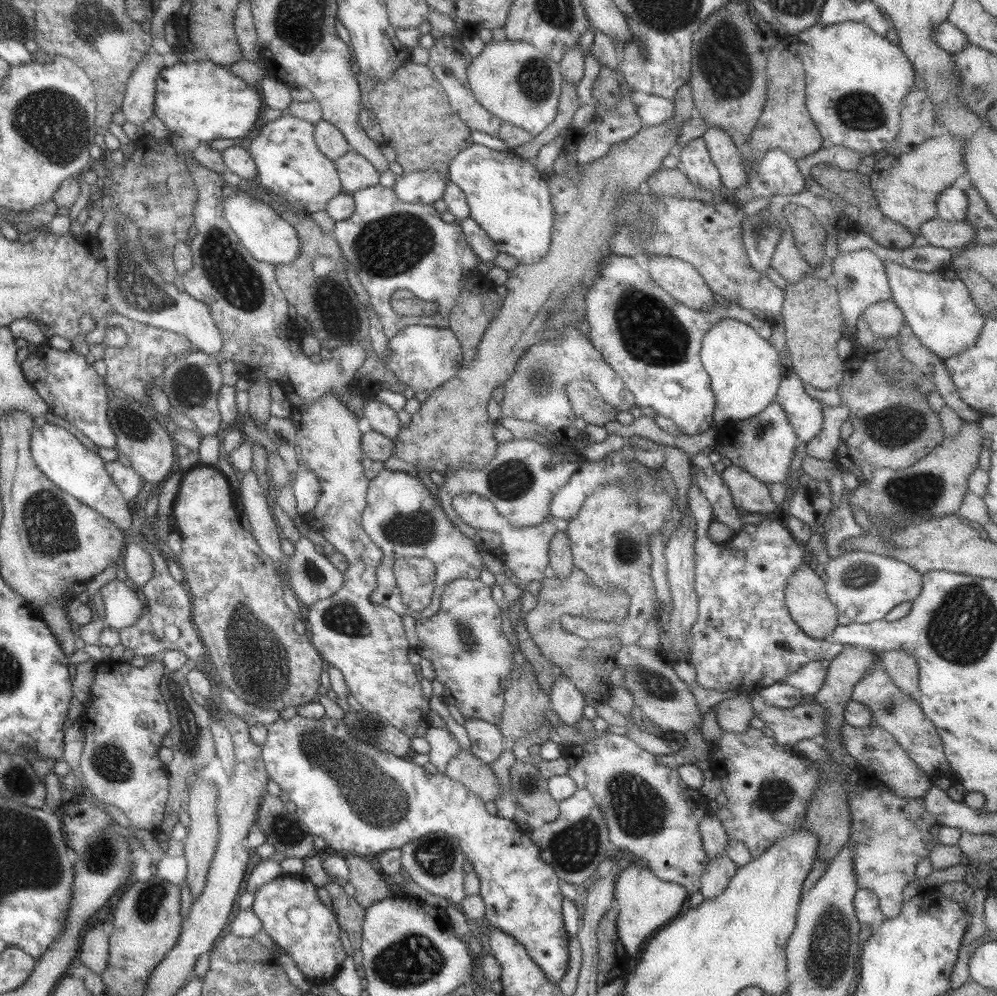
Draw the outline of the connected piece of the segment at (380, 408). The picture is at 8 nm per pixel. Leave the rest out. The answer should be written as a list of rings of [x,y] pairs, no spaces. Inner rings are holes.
[[[374,398],[366,400],[363,405],[363,415],[373,431],[387,438],[394,439],[402,428],[401,422],[397,419],[397,413],[387,404]]]

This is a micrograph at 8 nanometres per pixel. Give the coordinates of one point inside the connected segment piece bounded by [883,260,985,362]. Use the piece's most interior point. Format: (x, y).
(941, 314)

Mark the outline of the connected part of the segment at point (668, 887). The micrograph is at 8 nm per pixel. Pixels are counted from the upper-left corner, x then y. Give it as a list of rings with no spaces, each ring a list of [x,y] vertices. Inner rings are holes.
[[[637,860],[637,862],[630,861],[627,868],[617,872],[617,878],[613,884],[613,896],[615,908],[617,908],[617,937],[625,952],[635,958],[643,952],[645,942],[661,926],[665,926],[667,920],[676,918],[680,914],[681,906],[687,900],[687,891],[674,882],[659,880],[647,866]]]

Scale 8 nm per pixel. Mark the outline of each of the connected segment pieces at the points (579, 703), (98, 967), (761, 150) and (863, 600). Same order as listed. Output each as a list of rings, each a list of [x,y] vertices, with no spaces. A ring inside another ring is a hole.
[[[557,677],[548,696],[549,709],[555,711],[565,725],[572,726],[581,719],[585,697],[568,677]]]
[[[96,922],[80,938],[79,959],[93,974],[101,976],[107,966],[108,929],[103,922]]]
[[[780,44],[770,49],[767,55],[767,75],[765,75],[767,78],[765,104],[755,128],[749,133],[747,139],[747,144],[757,162],[763,158],[767,150],[773,148],[779,148],[781,152],[797,160],[813,154],[823,146],[820,132],[813,124],[805,106],[804,76],[802,60],[797,52],[791,52]]]
[[[847,551],[837,557],[829,557],[824,566],[818,570],[825,584],[825,592],[831,604],[835,606],[838,614],[846,616],[850,622],[867,624],[881,620],[893,606],[902,602],[912,601],[920,593],[922,587],[922,574],[908,564],[899,562],[895,558],[884,557],[872,552]]]

